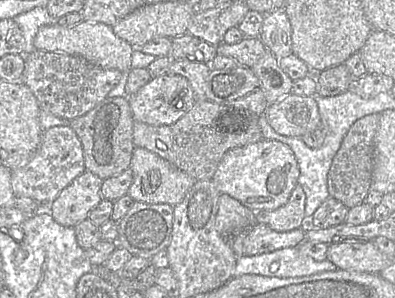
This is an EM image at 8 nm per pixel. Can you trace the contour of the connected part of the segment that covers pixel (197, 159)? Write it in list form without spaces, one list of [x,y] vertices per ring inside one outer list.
[[[207,99],[196,101],[184,116],[171,125],[152,126],[138,121],[133,124],[135,147],[157,154],[197,181],[212,180],[224,154],[230,149],[262,139],[258,115]]]

